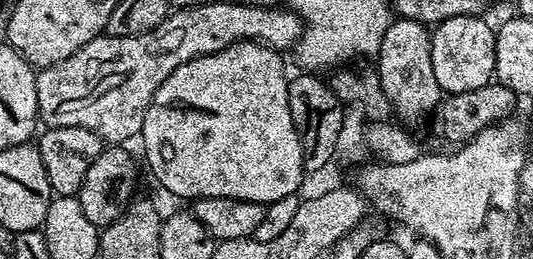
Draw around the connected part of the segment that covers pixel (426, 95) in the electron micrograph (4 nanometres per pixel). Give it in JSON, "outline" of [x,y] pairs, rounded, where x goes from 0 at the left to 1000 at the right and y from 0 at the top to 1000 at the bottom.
{"outline":[[[739,73],[724,108],[704,239],[717,355],[732,421],[756,463],[779,471],[792,432],[809,436],[831,378],[826,320],[812,282],[807,112],[782,77]]]}

